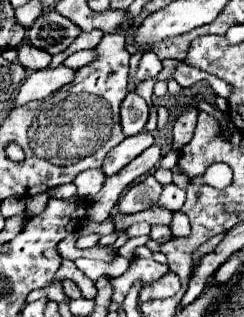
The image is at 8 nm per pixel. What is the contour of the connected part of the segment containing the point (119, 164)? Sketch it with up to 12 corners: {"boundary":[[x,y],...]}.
{"boundary":[[148,132],[124,138],[104,158],[102,170],[114,176],[148,146]]}

